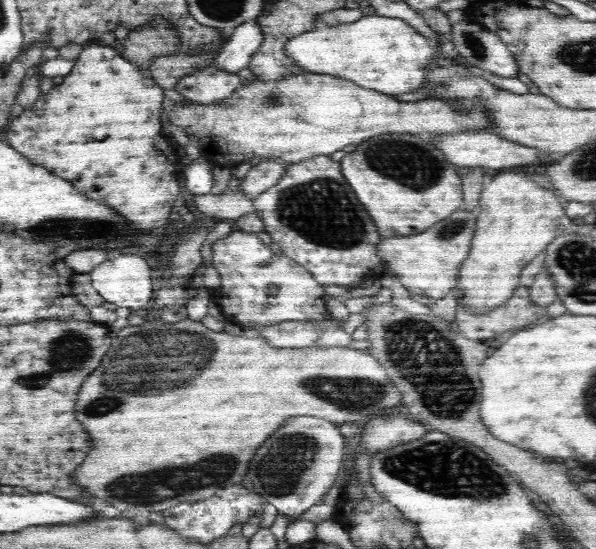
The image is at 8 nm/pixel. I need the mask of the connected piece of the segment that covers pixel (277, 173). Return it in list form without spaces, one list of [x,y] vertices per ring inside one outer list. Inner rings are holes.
[[[258,160],[252,163],[252,168],[241,180],[238,188],[253,200],[278,184],[284,174],[287,174],[286,164],[281,160]]]

